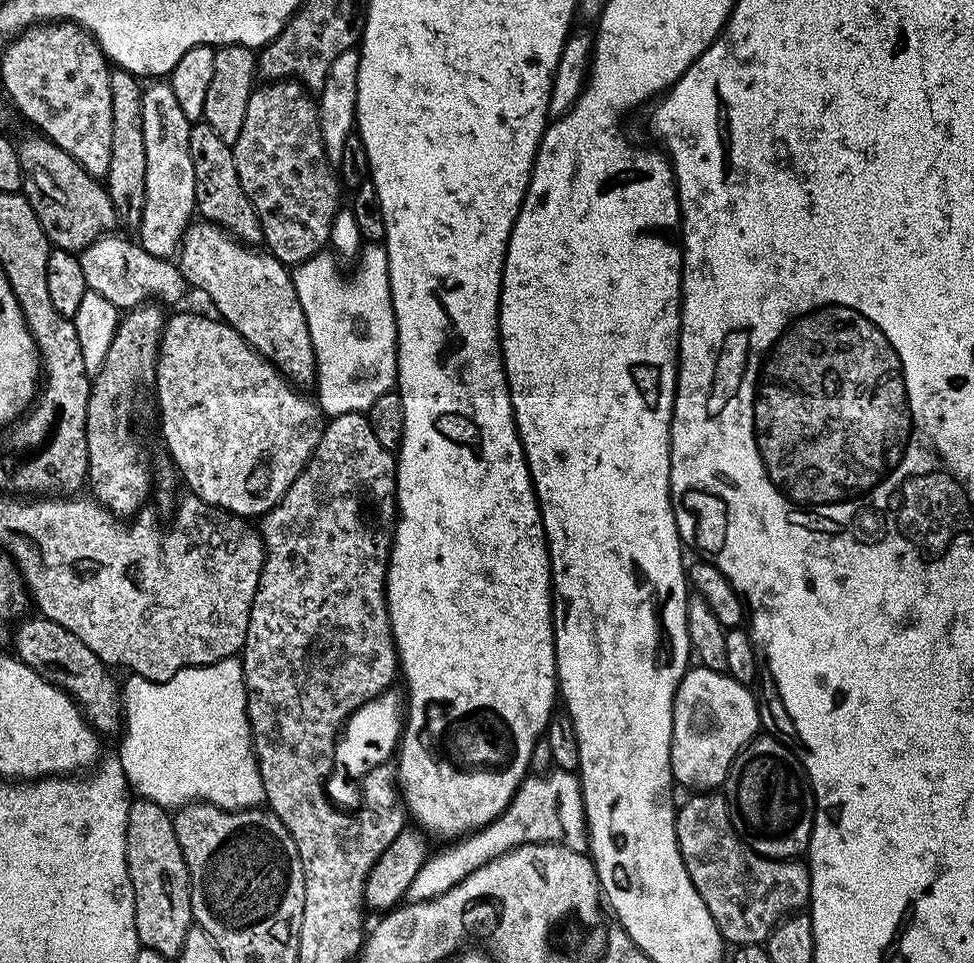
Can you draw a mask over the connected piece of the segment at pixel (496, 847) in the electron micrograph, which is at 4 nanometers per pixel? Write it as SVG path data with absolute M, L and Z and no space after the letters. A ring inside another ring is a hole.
M552 770L547 774L529 774L497 820L453 843L456 844L453 848L425 860L414 882L410 882L407 899L412 902L431 900L437 893L458 886L458 882L478 870L478 866L523 844L559 844L561 841L576 852L584 852L588 847L588 821L584 819L584 799L580 797L577 773Z

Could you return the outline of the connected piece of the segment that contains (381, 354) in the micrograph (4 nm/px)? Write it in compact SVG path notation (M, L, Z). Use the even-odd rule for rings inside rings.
M365 243L355 261L356 273L349 280L340 273L336 263L337 257L331 251L325 250L291 269L294 290L298 290L302 314L306 314L310 342L314 342L316 359L314 396L320 405L320 411L328 418L351 412L367 413L378 398L393 391L396 383L396 319L390 294L388 251L383 243Z

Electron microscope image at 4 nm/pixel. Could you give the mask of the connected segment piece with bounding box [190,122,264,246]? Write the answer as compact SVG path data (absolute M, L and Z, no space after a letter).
M193 123L190 130L190 158L194 162L194 194L196 195L196 212L207 223L225 228L231 236L249 246L264 243L262 222L238 182L238 166L234 166L232 145L222 142L220 135L209 124Z

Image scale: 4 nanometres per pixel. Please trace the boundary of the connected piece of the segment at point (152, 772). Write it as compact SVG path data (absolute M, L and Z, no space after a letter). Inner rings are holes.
M229 658L213 664L203 664L197 668L183 668L178 670L178 674L174 674L174 678L161 684L141 676L129 675L127 679L128 681L123 681L122 684L122 735L119 737L121 740L118 755L122 762L122 770L126 772L126 782L139 799L149 800L169 810L180 810L193 802L213 804L225 810L259 808L265 803L262 778L256 765L256 754L252 750L252 728L248 725L248 695L244 685L244 665L239 659ZM135 772L145 772L146 775L152 776L153 784L143 784L142 781L136 780Z

